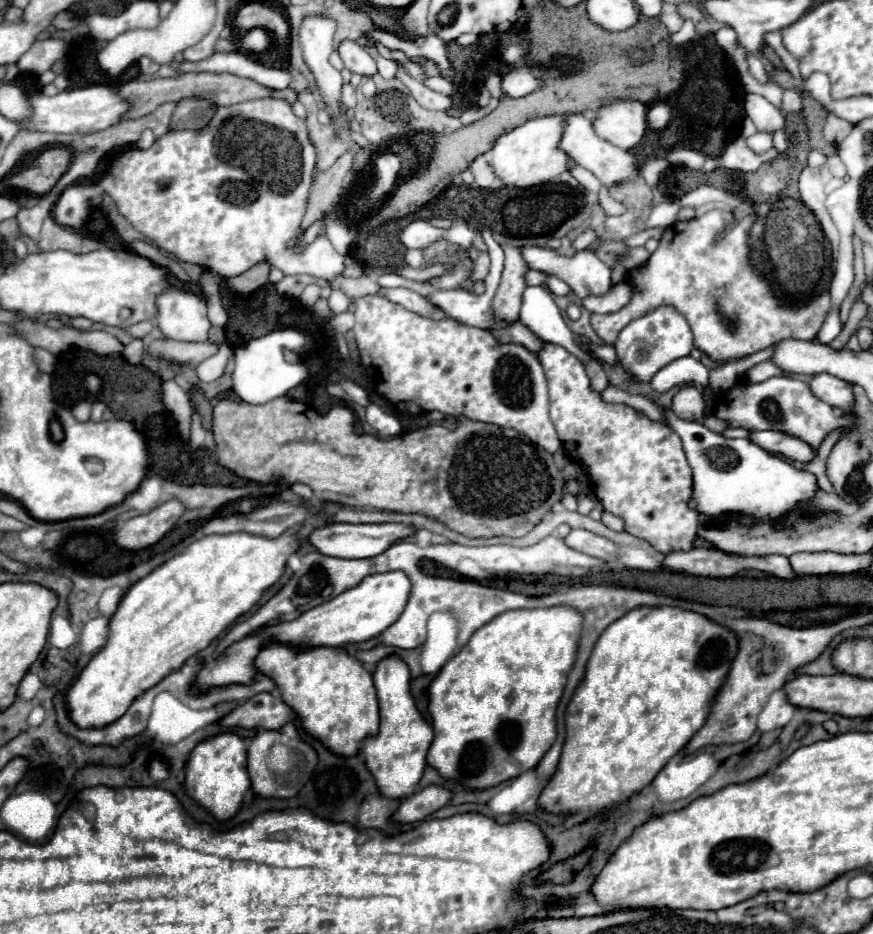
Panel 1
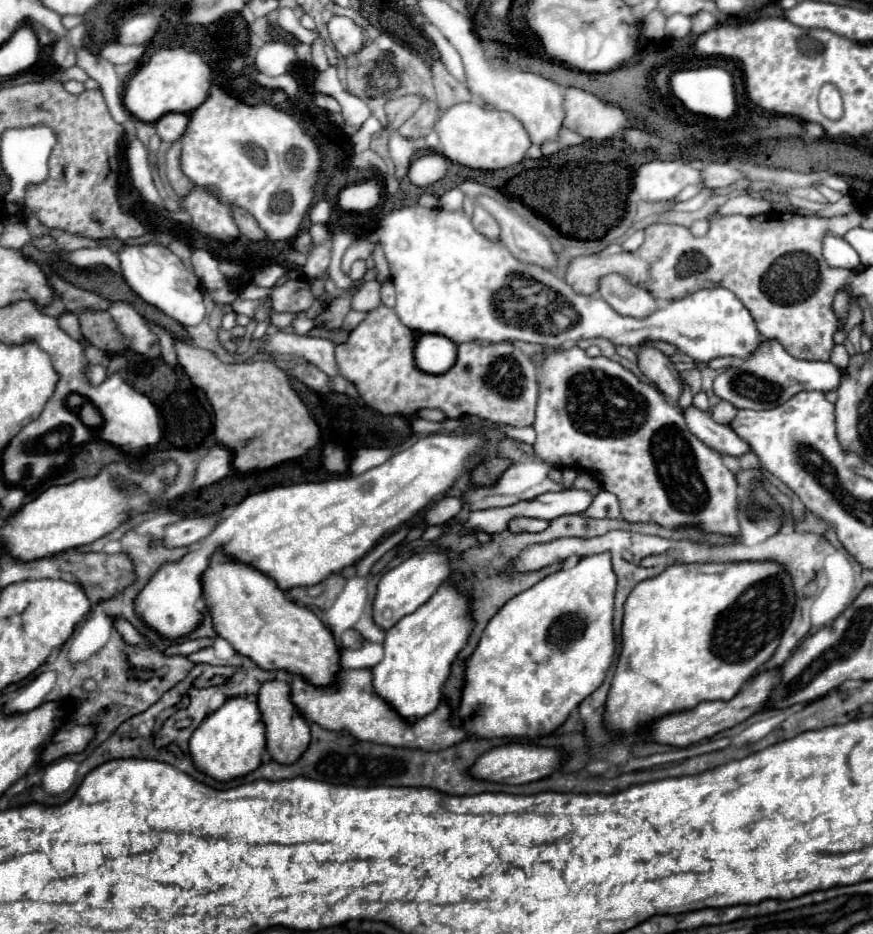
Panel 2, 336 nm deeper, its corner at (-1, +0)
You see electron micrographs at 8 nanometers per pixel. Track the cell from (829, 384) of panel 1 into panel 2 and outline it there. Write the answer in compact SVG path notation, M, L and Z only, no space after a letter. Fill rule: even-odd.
M765 339L759 343L757 351L749 355L749 359L739 361L737 365L725 369L715 379L715 395L723 401L733 403L737 409L773 409L775 405L781 405L789 401L793 395L801 391L833 391L839 387L841 371L829 363L829 361L803 361L789 355L779 341ZM765 383L767 387L757 387Z

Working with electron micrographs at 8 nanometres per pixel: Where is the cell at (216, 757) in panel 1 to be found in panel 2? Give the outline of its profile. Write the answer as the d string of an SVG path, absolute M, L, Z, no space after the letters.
M241 695L227 699L195 729L189 749L197 769L205 771L217 781L231 781L255 771L261 765L261 755L265 751L265 725L261 721L257 697L251 699Z

